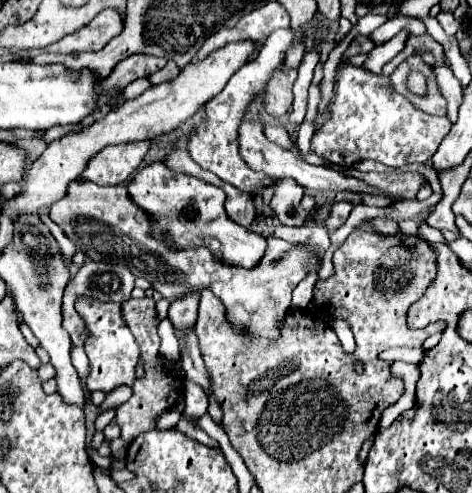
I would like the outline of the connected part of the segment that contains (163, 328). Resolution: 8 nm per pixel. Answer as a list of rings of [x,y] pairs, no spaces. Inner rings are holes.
[[[168,317],[161,320],[158,326],[158,333],[161,338],[160,354],[167,359],[179,360],[179,341],[175,336],[173,325]]]

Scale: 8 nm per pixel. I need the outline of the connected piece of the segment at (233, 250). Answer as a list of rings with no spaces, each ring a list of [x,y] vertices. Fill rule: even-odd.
[[[152,163],[138,171],[128,185],[130,199],[148,213],[152,221],[150,235],[164,239],[170,249],[206,247],[216,259],[244,269],[256,267],[266,251],[266,237],[256,235],[234,223],[224,211],[224,191],[190,175],[178,175],[166,169],[164,163]]]

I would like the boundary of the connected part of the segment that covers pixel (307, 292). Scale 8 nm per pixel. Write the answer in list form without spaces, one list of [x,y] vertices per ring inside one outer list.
[[[308,273],[304,277],[304,281],[298,283],[298,287],[292,293],[292,307],[300,307],[300,309],[308,307],[308,303],[312,301],[312,289],[314,289],[316,281],[318,281],[318,275]]]

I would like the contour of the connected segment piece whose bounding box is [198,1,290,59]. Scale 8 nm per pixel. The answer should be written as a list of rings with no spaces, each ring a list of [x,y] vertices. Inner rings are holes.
[[[270,1],[270,3],[254,9],[252,13],[244,15],[234,27],[220,29],[214,35],[210,35],[204,41],[202,49],[198,51],[198,59],[204,59],[210,51],[226,47],[228,43],[246,41],[246,39],[254,41],[256,51],[260,51],[260,47],[264,45],[264,39],[280,27],[286,27],[286,29],[290,27],[290,15],[278,1]]]

